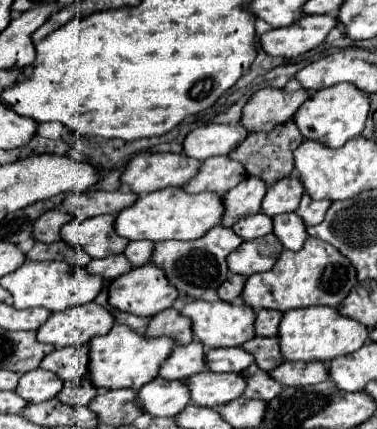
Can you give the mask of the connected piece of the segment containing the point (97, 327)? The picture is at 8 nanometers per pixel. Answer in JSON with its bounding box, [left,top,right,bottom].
[37,303,113,347]

